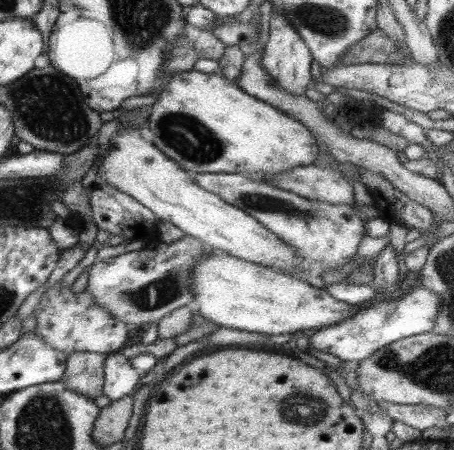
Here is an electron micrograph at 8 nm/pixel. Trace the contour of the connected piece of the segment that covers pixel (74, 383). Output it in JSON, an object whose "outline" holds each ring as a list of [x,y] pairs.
{"outline":[[[73,352],[67,356],[66,373],[63,375],[61,382],[65,385],[66,389],[87,397],[90,400],[94,400],[96,397],[103,394],[105,360],[106,356],[104,354],[94,352]]]}

